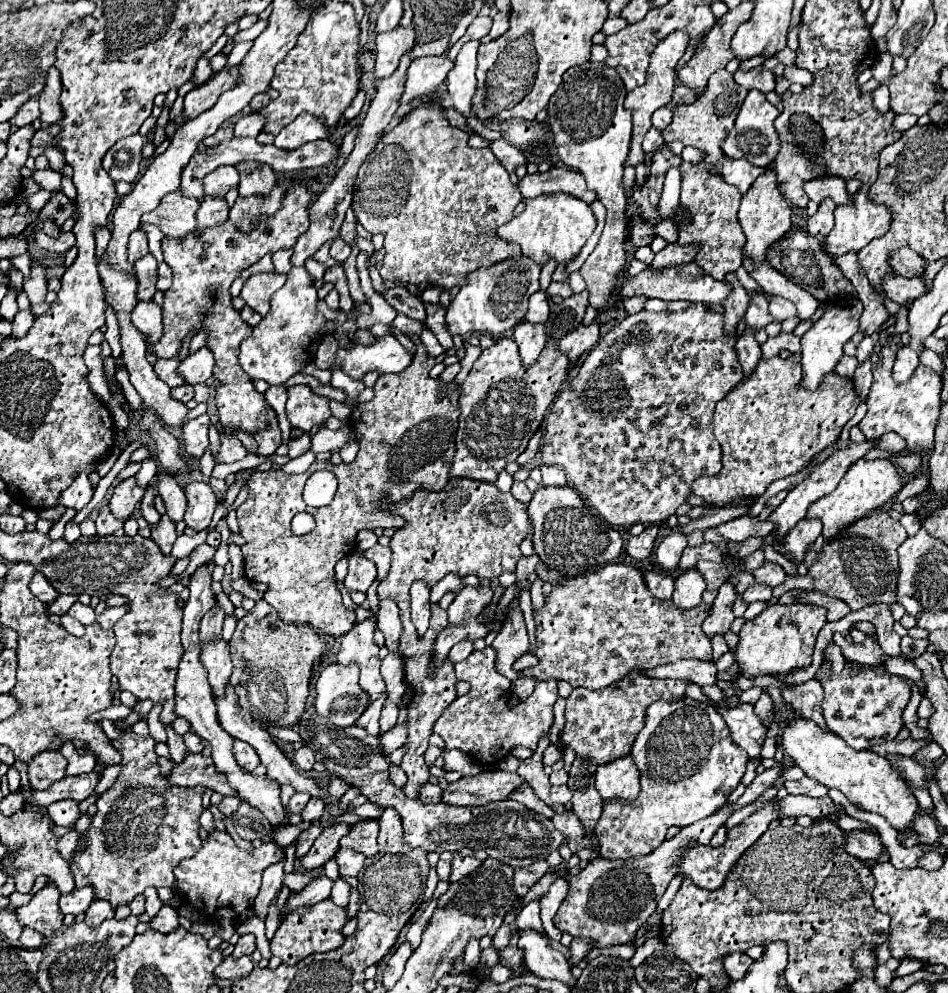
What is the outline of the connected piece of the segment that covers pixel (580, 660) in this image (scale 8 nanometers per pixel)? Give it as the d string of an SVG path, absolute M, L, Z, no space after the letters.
M607 564L605 568L575 576L553 588L545 606L535 614L539 664L525 668L525 676L535 680L565 680L573 688L605 688L621 680L635 666L651 670L685 658L711 660L713 648L701 630L709 606L699 604L691 610L659 602L645 586L641 570L627 564Z

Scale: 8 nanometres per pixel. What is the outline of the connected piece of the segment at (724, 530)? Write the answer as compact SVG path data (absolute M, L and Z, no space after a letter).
M741 516L741 518L735 518L733 522L725 522L721 526L715 526L715 530L731 540L731 542L743 542L751 536L767 536L773 532L773 524L771 522L765 522L765 520L757 520L757 518L751 518L751 516Z

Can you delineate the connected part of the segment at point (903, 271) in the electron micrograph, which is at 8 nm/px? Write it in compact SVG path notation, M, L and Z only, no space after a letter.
M899 250L899 252L893 252L891 254L891 266L897 274L905 276L905 278L915 278L915 276L921 276L925 274L925 266L927 266L927 260L921 258L919 254L915 254L913 250Z

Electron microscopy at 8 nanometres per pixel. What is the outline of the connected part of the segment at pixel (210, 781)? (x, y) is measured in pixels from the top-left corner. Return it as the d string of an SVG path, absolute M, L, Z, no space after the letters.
M185 754L181 764L173 764L173 770L167 776L167 780L173 786L205 786L209 790L221 792L223 796L235 794L235 790L227 784L225 776L219 774L213 766L213 760L203 754Z

